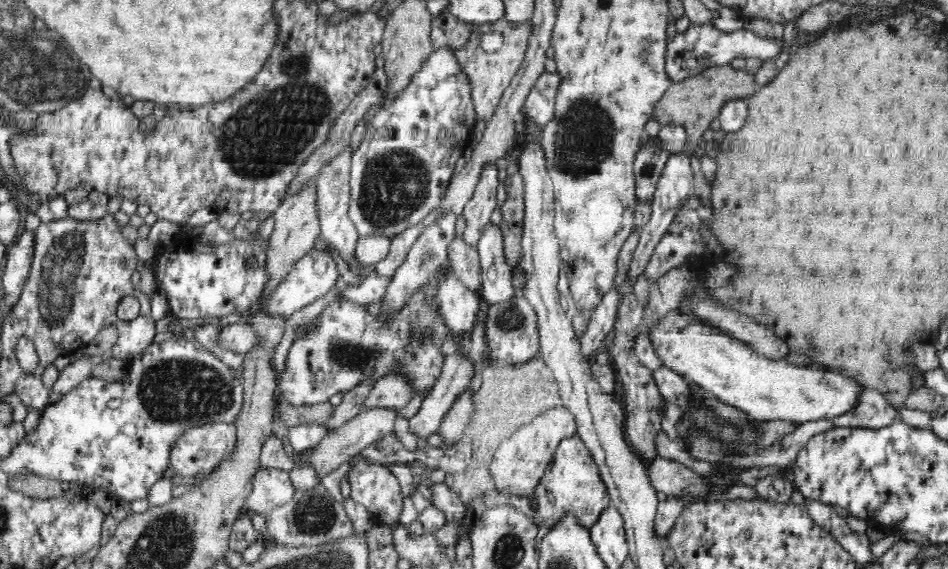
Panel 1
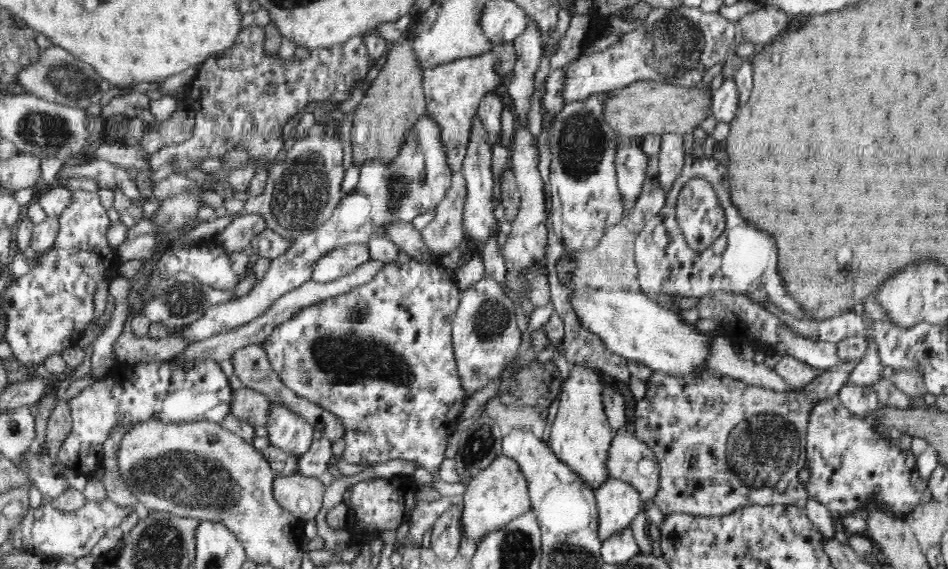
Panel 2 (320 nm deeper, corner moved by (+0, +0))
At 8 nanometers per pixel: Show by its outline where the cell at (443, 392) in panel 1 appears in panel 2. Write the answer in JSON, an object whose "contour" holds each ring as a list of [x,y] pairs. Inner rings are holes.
{"contour":[[[490,276],[474,282],[459,292],[459,306],[451,320],[452,342],[461,384],[470,396],[500,377],[508,363],[516,356],[522,340],[516,325],[512,300],[502,285]]]}

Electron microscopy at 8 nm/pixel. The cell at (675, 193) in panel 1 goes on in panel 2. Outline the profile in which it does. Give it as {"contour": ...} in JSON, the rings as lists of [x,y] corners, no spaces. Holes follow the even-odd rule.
{"contour":[[[666,133],[661,136],[660,152],[658,154],[659,183],[664,190],[670,190],[684,166],[683,135]]]}

